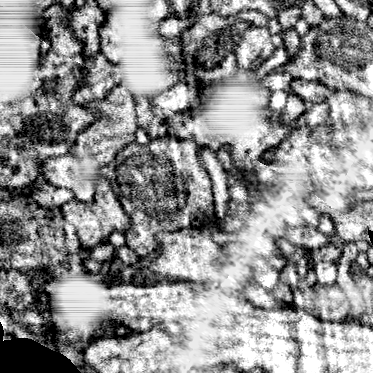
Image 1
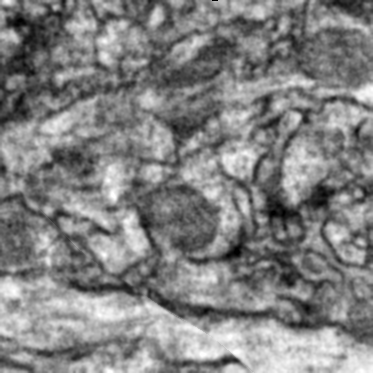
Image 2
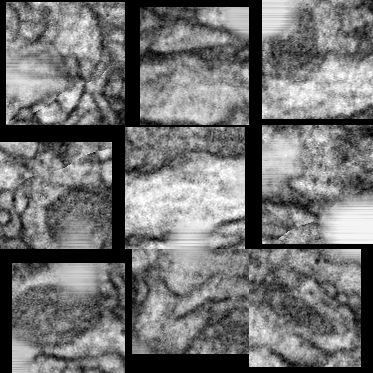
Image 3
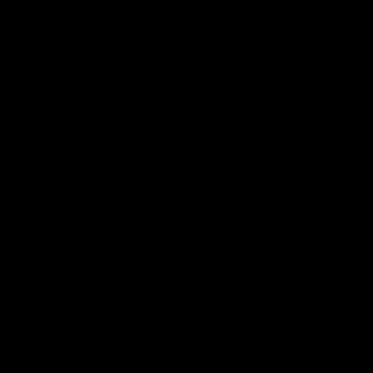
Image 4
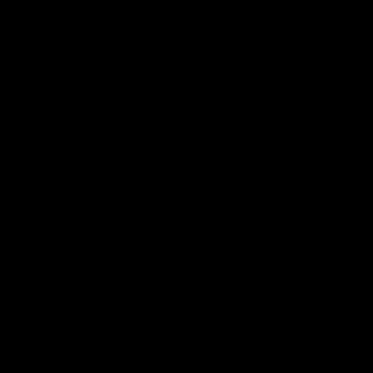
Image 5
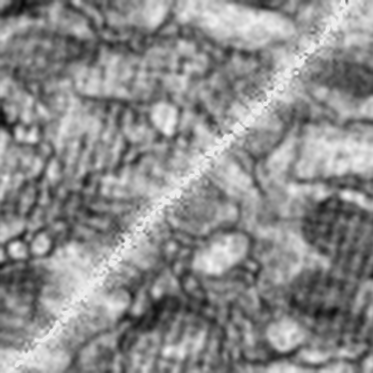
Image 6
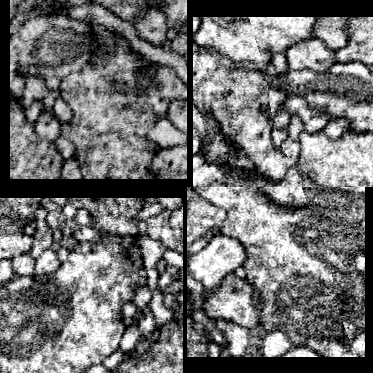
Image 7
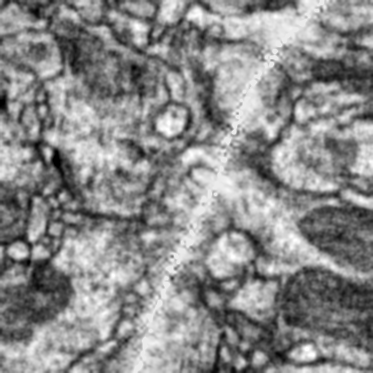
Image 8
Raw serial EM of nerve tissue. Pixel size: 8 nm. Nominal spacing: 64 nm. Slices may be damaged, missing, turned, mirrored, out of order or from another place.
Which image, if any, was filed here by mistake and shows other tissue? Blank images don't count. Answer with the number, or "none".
none

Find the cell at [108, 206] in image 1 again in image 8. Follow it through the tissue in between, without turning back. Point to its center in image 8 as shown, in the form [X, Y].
[306, 164]

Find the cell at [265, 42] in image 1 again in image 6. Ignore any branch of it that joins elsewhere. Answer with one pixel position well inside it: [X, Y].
[144, 2]

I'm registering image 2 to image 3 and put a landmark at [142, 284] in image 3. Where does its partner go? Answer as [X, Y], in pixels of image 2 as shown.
[142, 198]

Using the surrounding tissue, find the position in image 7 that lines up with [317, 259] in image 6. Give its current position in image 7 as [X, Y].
[305, 264]

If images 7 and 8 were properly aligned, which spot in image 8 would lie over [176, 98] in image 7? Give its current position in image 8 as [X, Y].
[158, 103]

